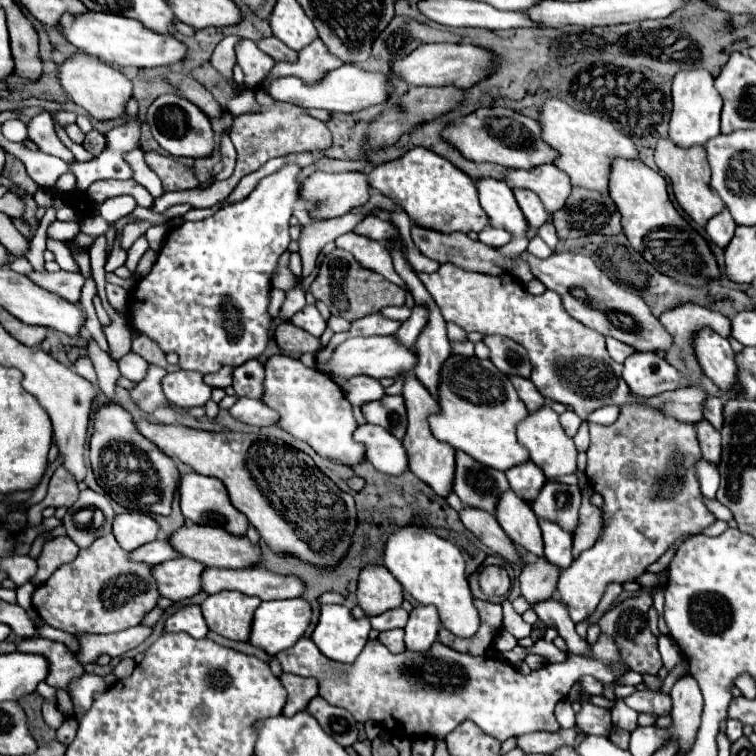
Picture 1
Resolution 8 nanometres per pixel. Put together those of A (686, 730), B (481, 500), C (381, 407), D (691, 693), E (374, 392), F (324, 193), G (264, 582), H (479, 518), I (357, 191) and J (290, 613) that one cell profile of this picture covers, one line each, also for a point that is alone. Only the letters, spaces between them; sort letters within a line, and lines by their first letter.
A D
B
C
E
F I
G
H
J

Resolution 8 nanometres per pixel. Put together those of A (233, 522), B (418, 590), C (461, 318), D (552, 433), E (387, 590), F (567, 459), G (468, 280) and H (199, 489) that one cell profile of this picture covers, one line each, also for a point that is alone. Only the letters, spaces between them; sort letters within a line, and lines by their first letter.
A H
B
C G
D F
E

